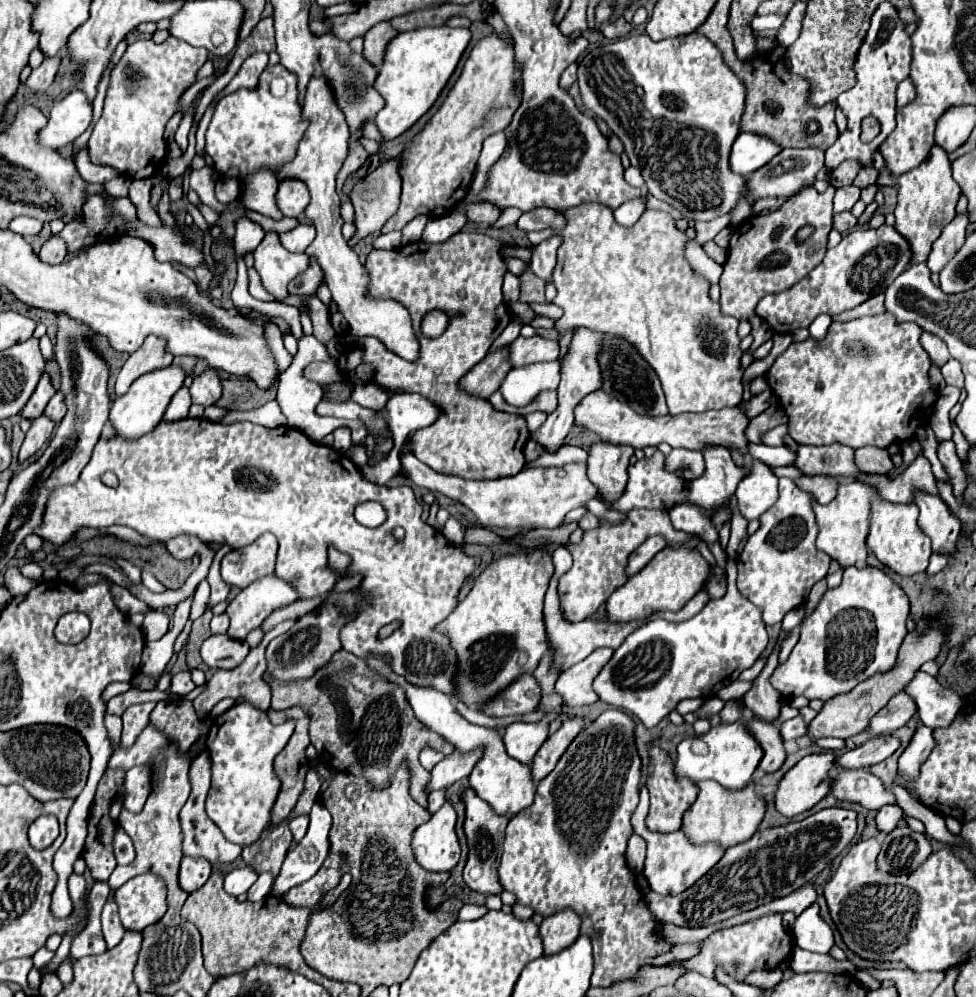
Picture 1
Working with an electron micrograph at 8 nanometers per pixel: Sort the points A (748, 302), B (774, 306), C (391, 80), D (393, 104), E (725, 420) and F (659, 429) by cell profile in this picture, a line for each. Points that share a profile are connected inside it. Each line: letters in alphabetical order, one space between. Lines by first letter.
A
B
C D
E F

